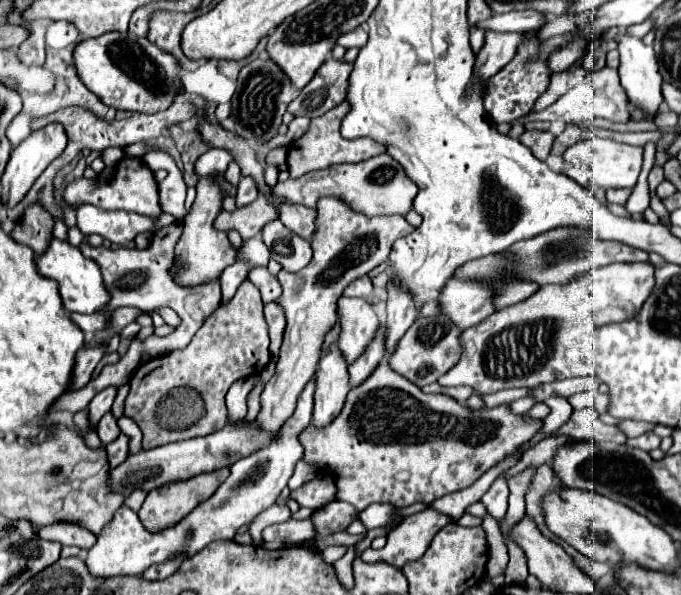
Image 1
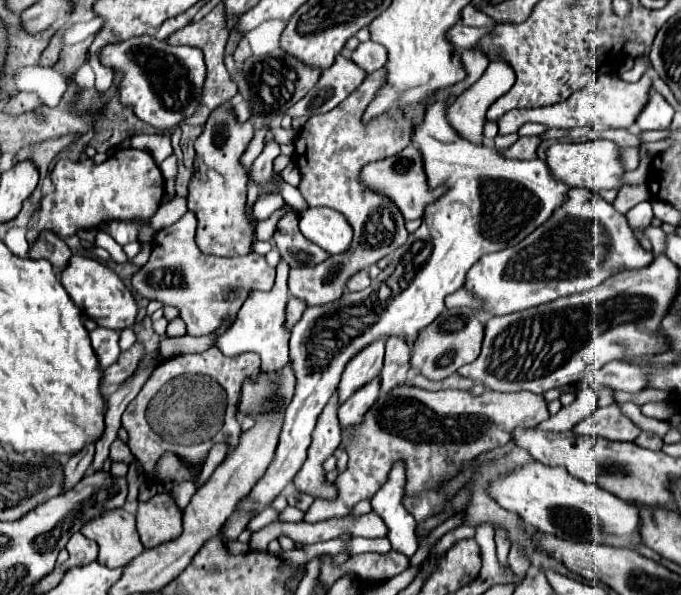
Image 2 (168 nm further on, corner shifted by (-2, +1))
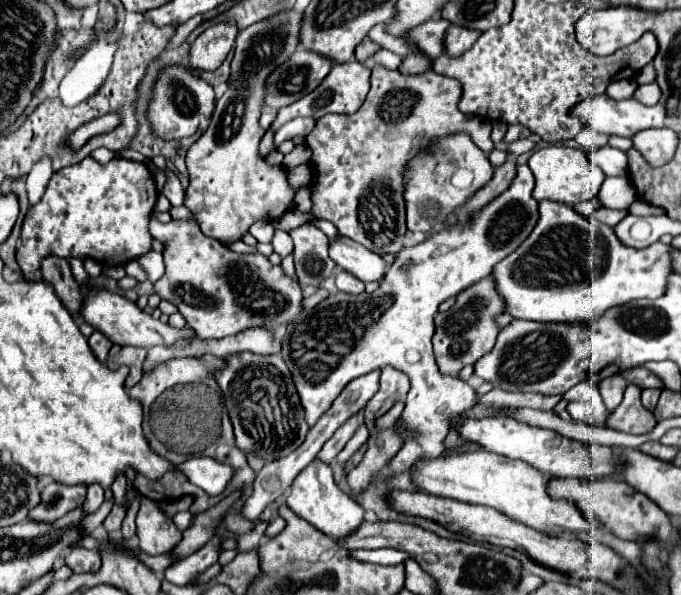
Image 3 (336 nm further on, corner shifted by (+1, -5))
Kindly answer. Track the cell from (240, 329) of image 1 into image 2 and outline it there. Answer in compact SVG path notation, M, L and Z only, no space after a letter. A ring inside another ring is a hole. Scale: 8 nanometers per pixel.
M206 349L196 355L176 355L160 363L122 415L122 427L130 437L128 447L134 459L142 463L146 479L150 481L150 477L154 477L154 467L164 453L178 455L192 469L202 467L208 451L216 443L226 443L228 453L232 453L242 433L236 421L242 379L258 369L258 355L242 353L226 357L218 349Z

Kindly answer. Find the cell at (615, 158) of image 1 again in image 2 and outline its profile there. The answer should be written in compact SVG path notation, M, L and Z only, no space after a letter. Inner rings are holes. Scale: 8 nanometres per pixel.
M586 141L586 143L554 143L546 151L546 165L556 181L568 187L586 187L594 193L602 189L622 187L622 161L618 163L618 147L612 141Z

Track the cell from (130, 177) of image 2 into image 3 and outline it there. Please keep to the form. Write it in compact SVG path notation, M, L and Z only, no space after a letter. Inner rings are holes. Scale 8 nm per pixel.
M85 157L83 161L63 167L53 173L41 201L29 209L23 221L21 245L17 249L17 263L25 279L37 279L37 269L41 259L47 255L57 257L93 257L103 265L125 265L131 259L137 259L151 251L153 237L149 233L149 217L157 201L157 185L145 163L129 159L111 159L107 165Z

